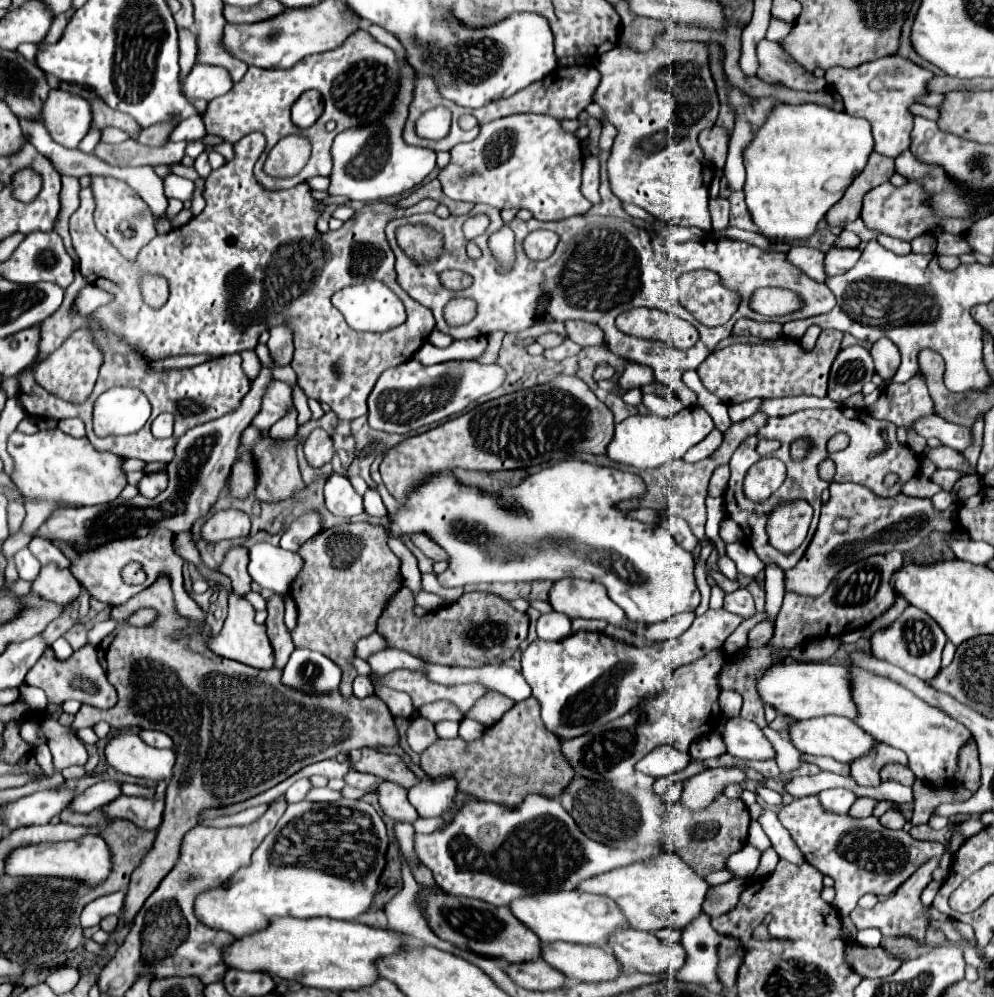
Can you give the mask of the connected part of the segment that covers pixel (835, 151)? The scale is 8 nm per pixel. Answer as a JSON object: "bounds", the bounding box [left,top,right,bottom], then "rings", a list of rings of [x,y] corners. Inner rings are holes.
{"bounds":[744,104,874,244],"rings":[[[780,104],[758,130],[752,144],[744,150],[746,206],[752,214],[752,222],[758,226],[758,232],[772,244],[808,240],[816,232],[826,212],[842,198],[852,180],[864,170],[872,152],[874,138],[868,120],[854,118],[818,104]]]}

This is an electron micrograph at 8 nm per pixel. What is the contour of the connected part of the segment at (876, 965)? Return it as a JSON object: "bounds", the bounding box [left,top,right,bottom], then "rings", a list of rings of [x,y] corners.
{"bounds":[848,946,900,978],"rings":[[[852,946],[848,950],[848,962],[852,962],[854,970],[860,970],[864,978],[882,978],[894,974],[894,970],[900,966],[898,960],[894,960],[884,948],[858,948]]]}

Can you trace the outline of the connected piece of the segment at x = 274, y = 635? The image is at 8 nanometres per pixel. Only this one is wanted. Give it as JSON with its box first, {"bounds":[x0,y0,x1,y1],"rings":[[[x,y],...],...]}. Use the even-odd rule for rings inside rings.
{"bounds":[266,594,294,668],"rings":[[[278,594],[268,600],[266,628],[268,628],[270,644],[274,648],[274,668],[284,668],[294,650],[294,642],[284,624],[284,602]]]}

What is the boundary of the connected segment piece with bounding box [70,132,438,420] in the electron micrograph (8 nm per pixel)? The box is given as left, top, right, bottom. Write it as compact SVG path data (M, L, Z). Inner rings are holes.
M252 132L252 134L244 136L240 142L236 142L236 144L234 144L234 152L236 152L234 160L232 160L232 162L226 162L226 164L224 164L222 168L218 168L218 170L212 170L212 174L210 174L210 176L206 178L206 182L204 182L202 196L204 196L204 200L206 200L206 208L202 210L202 214L200 214L198 218L192 218L188 224L170 230L170 232L164 234L164 236L156 236L152 242L148 242L148 244L140 250L140 254L138 254L138 258L136 258L134 264L130 264L130 262L96 230L96 226L94 226L94 196L92 196L92 188L82 188L82 192L80 192L80 208L70 216L70 236L72 236L74 250L76 250L78 258L80 258L80 274L82 274L90 284L96 284L100 290L104 290L104 292L108 292L108 294L114 296L112 302L108 302L106 306L100 306L100 310L96 310L96 312L92 312L92 314L90 314L90 320L98 320L102 332L112 332L112 334L120 336L120 340L122 340L132 352L136 352L138 356L142 356L142 358L146 358L146 360L158 360L158 358L166 358L166 356L184 356L184 354L226 356L226 354L240 352L240 350L242 350L242 346L240 346L242 342L246 344L246 348L248 348L248 344L254 346L254 342L256 342L254 338L260 338L260 330L268 330L268 328L272 328L272 326L276 326L276 324L290 324L290 328L294 330L294 354L290 365L294 368L296 376L298 376L300 388L306 392L308 398L314 398L314 400L318 400L318 402L326 402L326 404L332 408L332 412L336 412L338 418L354 420L354 418L364 416L364 414L368 412L368 408L366 408L366 398L368 398L370 390L374 388L378 376L380 376L386 368L392 368L392 366L398 366L398 364L408 362L408 360L414 356L414 352L428 340L430 332L434 330L434 316L432 316L432 312L430 312L426 306L422 306L420 302L416 302L414 298L410 298L410 296L404 292L404 288L402 288L400 284L396 284L396 270L394 270L396 258L394 258L394 254L392 254L392 248L388 246L384 228L386 228L386 224L388 224L392 218L398 218L398 216L412 216L412 214L420 214L420 212L434 212L436 206L438 206L438 202L432 200L432 198L426 198L426 200L420 200L416 206L410 206L410 208L396 208L396 206L386 204L386 202L372 202L372 204L366 204L364 208L356 210L356 214L354 214L348 222L344 222L344 226L342 226L340 230L320 234L320 232L316 230L316 218L318 218L318 212L320 212L322 206L320 206L316 200L310 198L310 194L308 194L308 192L310 192L308 184L298 184L298 186L290 188L288 192L270 192L270 190L264 190L264 188L260 186L260 182L256 182L252 170L254 170L256 160L258 160L260 154L264 152L264 146L266 146L266 140L264 140L264 136L262 136L260 132ZM142 272L162 274L162 276L170 282L170 298L168 298L168 302L166 302L160 310L148 308L148 306L142 302L142 296L140 296L140 290L138 290L138 284L136 284L136 282L138 282L138 276L140 276ZM366 280L382 280L382 282L386 282L392 290L396 290L396 294L398 294L398 298L404 302L404 306L410 306L410 314L408 314L408 320L406 320L404 324L400 324L398 328L392 328L392 330L388 330L388 332L378 334L378 332L358 332L358 330L352 330L352 328L344 322L344 316L332 306L332 294L338 292L340 288L350 286L350 284L358 284L358 282L366 282ZM118 312L124 312L124 320L118 320L118 318L116 318Z

